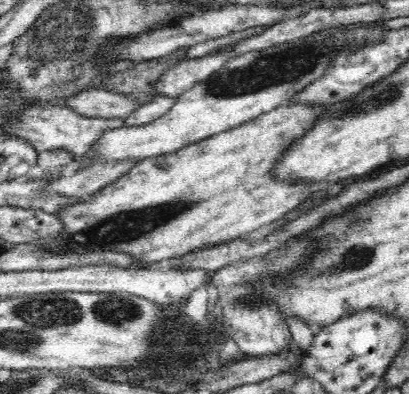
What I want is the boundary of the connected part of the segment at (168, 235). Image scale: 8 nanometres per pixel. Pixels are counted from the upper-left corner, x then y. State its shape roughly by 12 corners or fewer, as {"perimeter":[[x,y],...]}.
{"perimeter":[[328,105],[142,159],[54,214],[51,253],[155,263],[277,221],[274,165]]}

